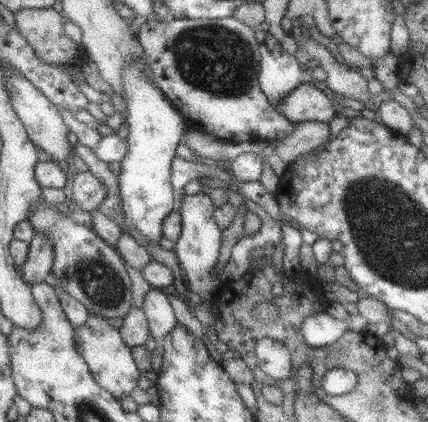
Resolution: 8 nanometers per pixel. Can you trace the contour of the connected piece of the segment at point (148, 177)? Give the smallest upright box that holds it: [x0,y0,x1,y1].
[118,60,184,242]

